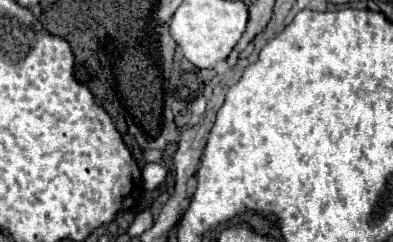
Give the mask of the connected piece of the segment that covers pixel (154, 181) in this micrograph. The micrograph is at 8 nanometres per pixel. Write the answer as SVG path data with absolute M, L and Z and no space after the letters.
M150 162L150 164L146 164L142 168L142 182L144 182L144 188L146 190L158 188L164 182L164 178L166 178L166 170L160 164Z

